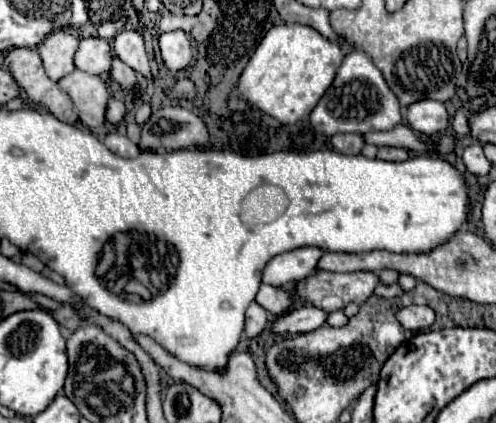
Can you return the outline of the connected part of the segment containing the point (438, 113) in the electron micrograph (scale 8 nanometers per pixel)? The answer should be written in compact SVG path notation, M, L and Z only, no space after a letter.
M426 99L408 107L406 121L414 131L424 135L434 135L448 127L448 111L444 103Z

